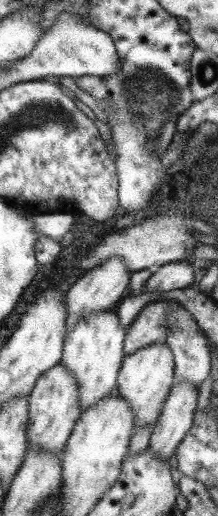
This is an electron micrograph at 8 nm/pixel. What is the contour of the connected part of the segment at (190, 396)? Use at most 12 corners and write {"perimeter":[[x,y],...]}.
{"perimeter":[[174,382],[149,437],[162,461],[194,420],[198,390]]}

